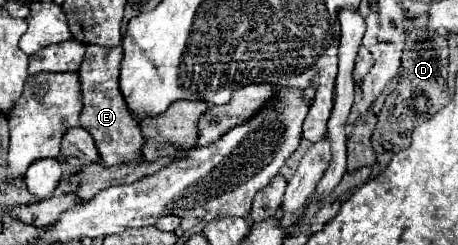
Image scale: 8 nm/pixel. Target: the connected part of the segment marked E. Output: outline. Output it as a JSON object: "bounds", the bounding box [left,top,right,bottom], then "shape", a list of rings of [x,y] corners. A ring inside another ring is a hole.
{"bounds":[78,44,144,164],"shape":[[[88,44],[78,72],[82,84],[82,104],[84,104],[80,114],[80,126],[86,128],[94,138],[94,144],[104,164],[120,164],[124,160],[136,160],[136,156],[140,156],[140,148],[144,142],[140,126],[134,120],[120,92],[118,80],[120,80],[122,56],[124,56],[122,46],[108,48],[108,46]]]}

